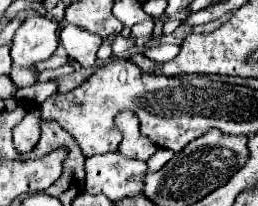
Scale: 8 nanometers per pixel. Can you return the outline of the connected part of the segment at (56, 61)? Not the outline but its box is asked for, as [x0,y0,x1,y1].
[35,45,69,72]

